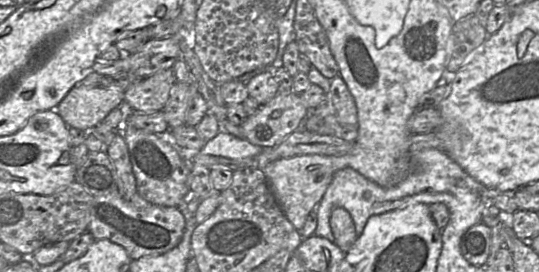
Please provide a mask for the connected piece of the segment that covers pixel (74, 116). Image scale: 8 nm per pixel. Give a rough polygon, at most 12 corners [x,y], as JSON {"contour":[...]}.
{"contour":[[75,86],[58,105],[90,131],[124,101],[120,88]]}

